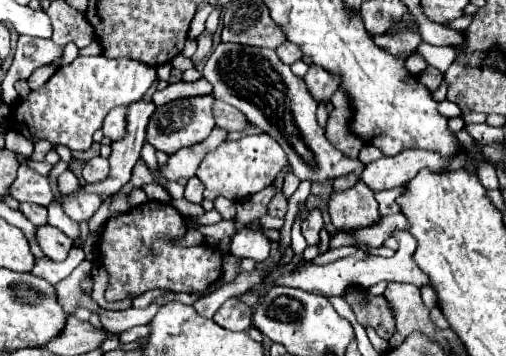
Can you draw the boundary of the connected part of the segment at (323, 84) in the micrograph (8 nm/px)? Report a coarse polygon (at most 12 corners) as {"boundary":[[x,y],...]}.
{"boundary":[[316,64],[304,82],[316,102],[328,100],[340,86],[338,76],[330,76]]}

